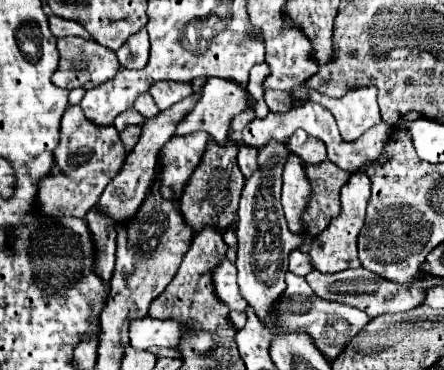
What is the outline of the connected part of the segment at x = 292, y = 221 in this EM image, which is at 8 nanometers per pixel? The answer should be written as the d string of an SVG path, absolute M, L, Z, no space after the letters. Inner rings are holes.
M290 153L284 173L282 173L282 207L288 221L288 229L292 233L304 233L306 225L302 221L302 213L310 201L310 181L306 177L302 159Z

